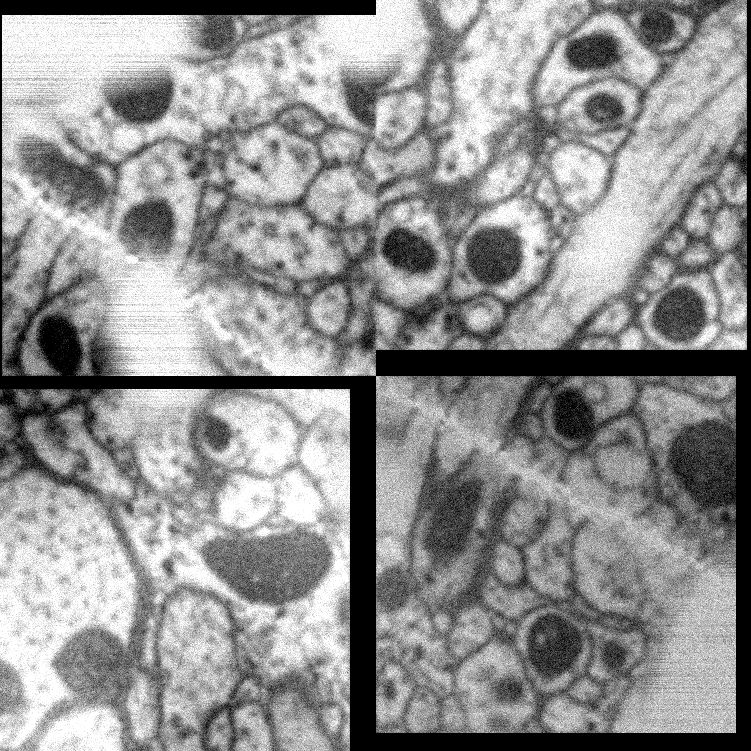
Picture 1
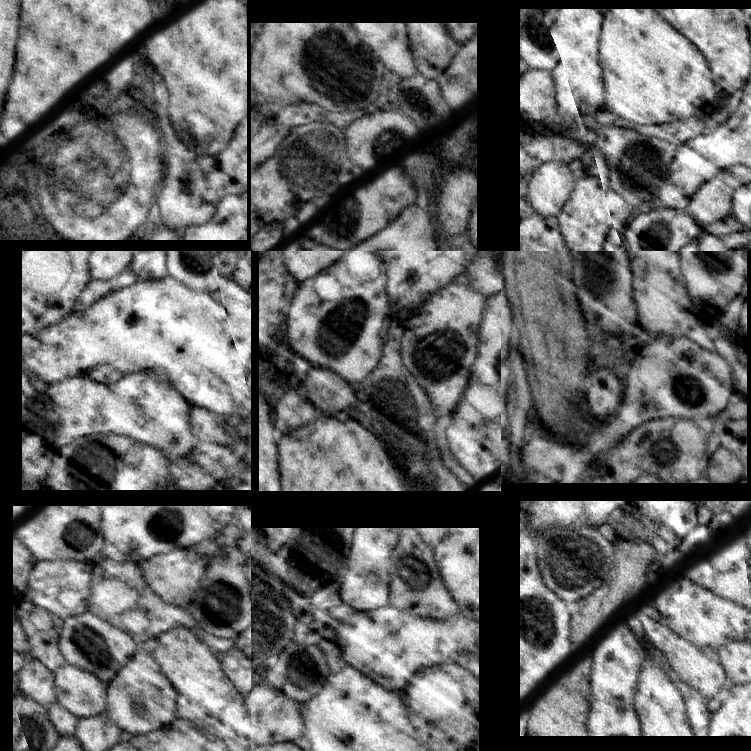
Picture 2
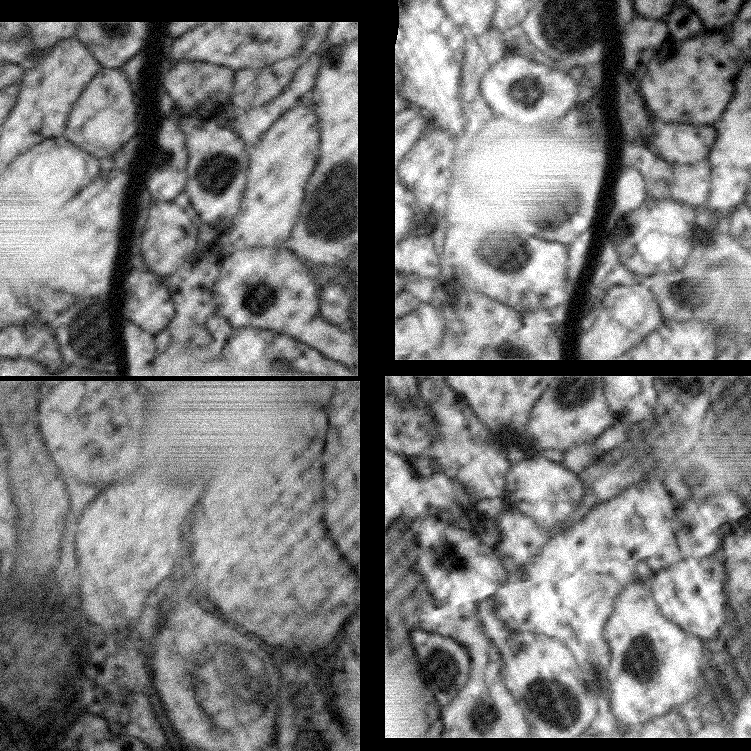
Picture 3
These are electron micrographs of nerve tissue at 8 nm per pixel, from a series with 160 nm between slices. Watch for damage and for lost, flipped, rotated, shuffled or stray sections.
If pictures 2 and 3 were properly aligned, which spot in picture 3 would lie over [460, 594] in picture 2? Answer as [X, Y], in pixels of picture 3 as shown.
[540, 402]

